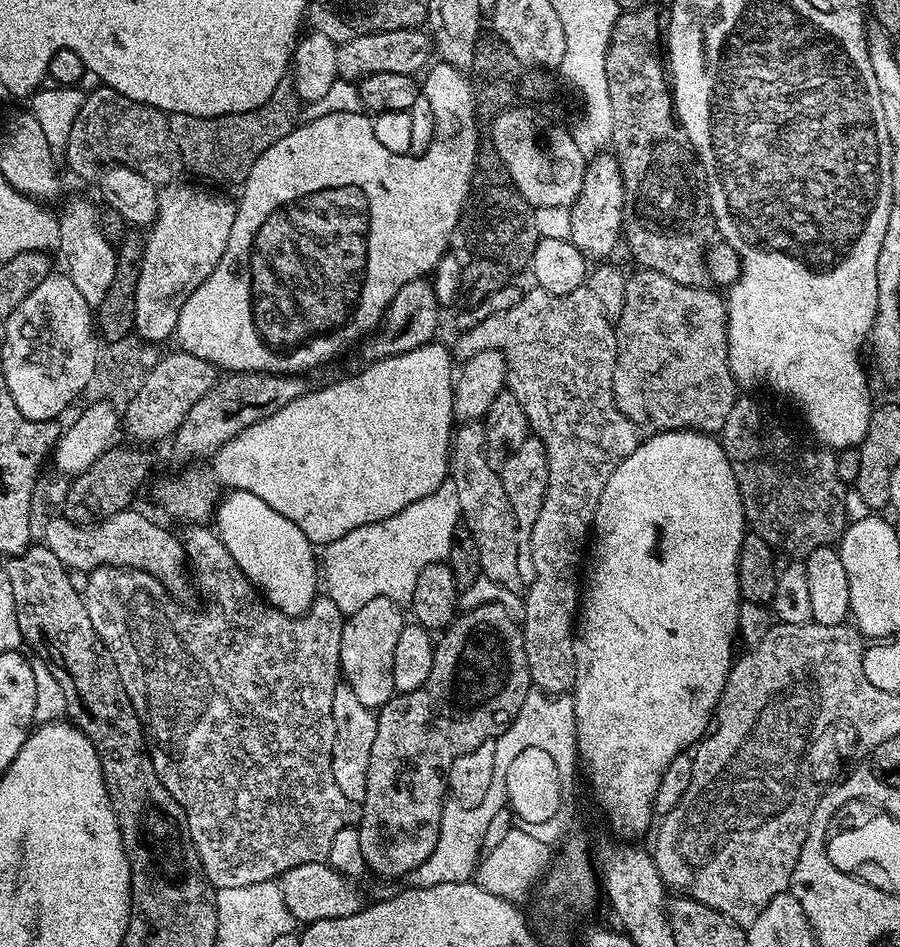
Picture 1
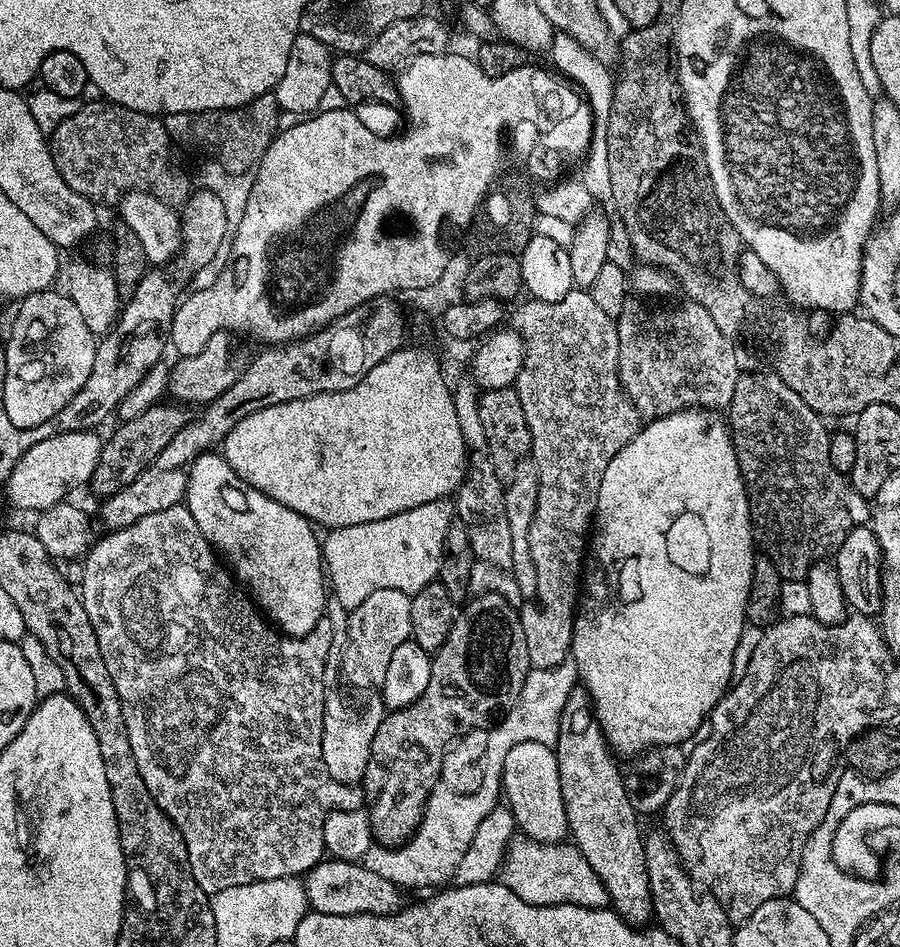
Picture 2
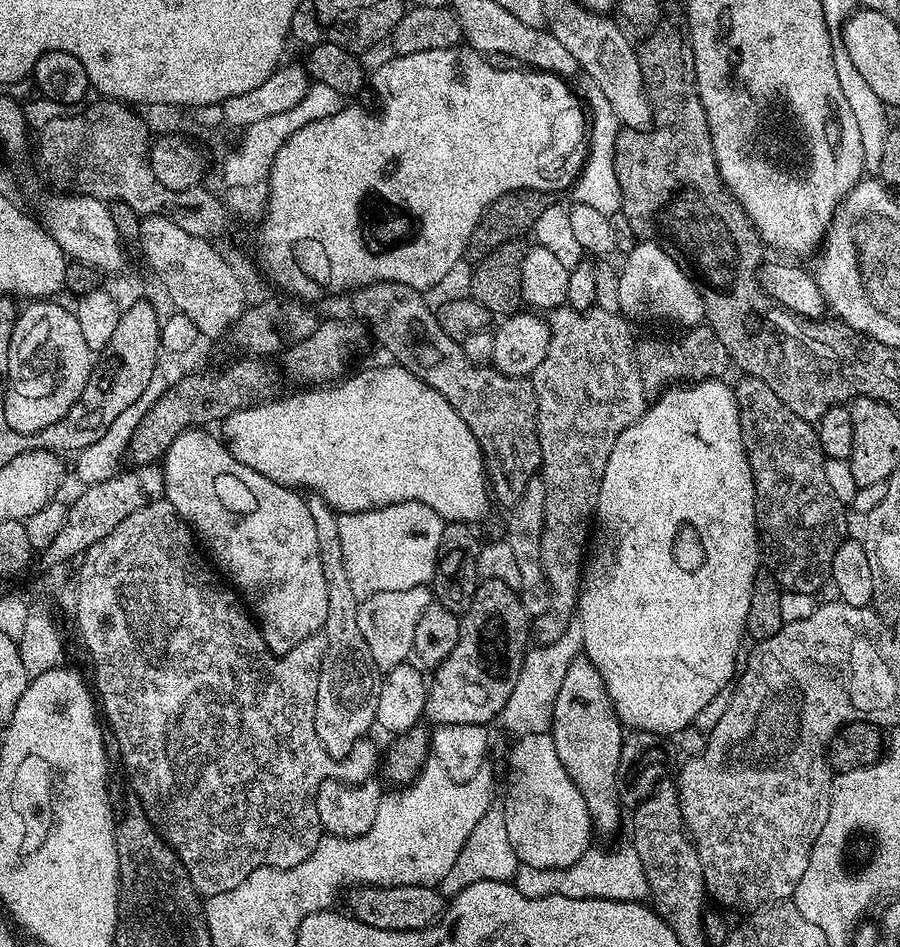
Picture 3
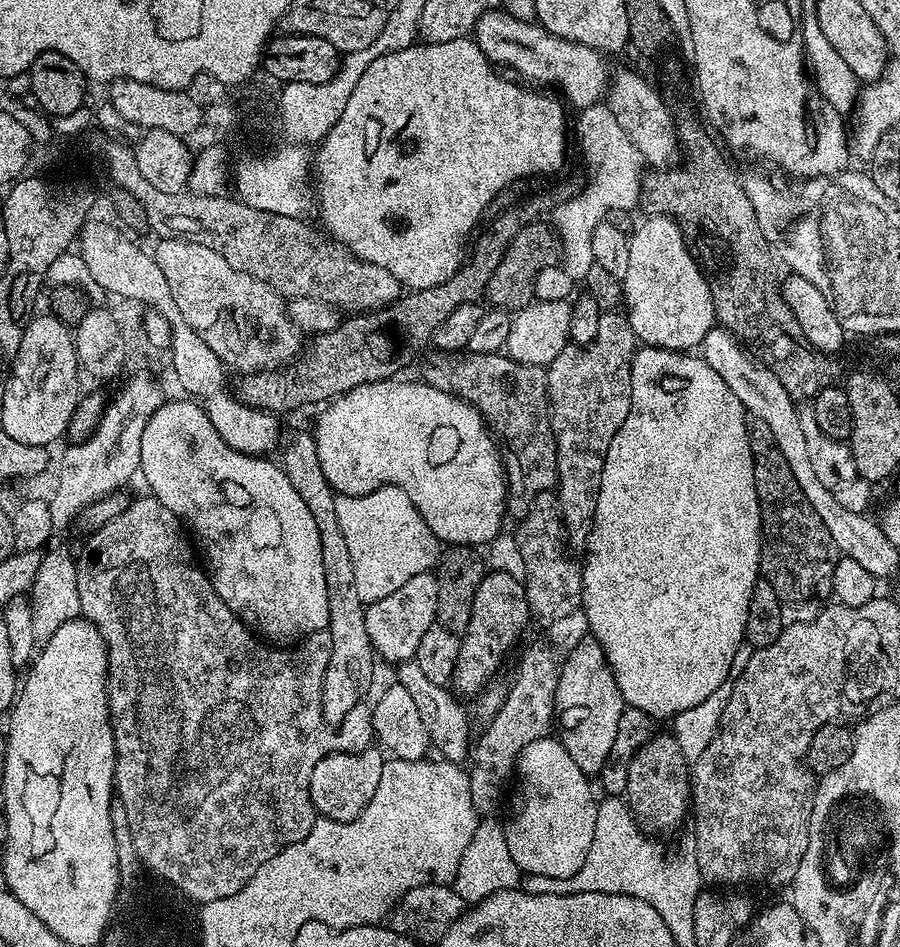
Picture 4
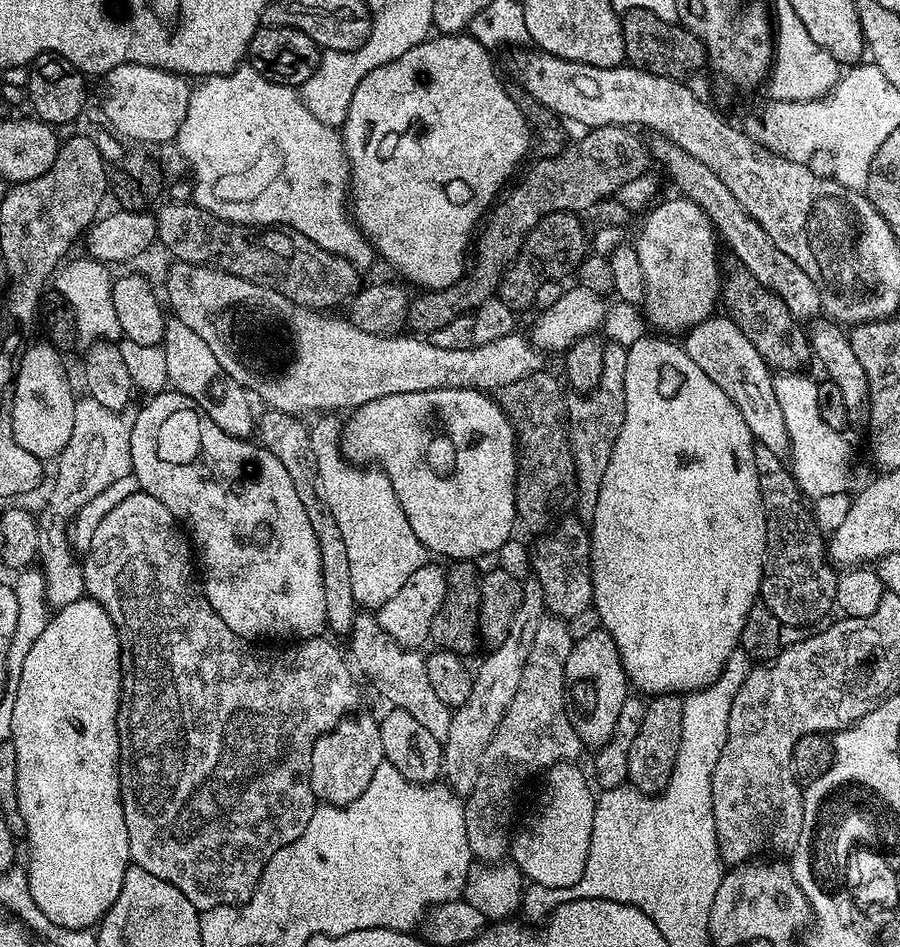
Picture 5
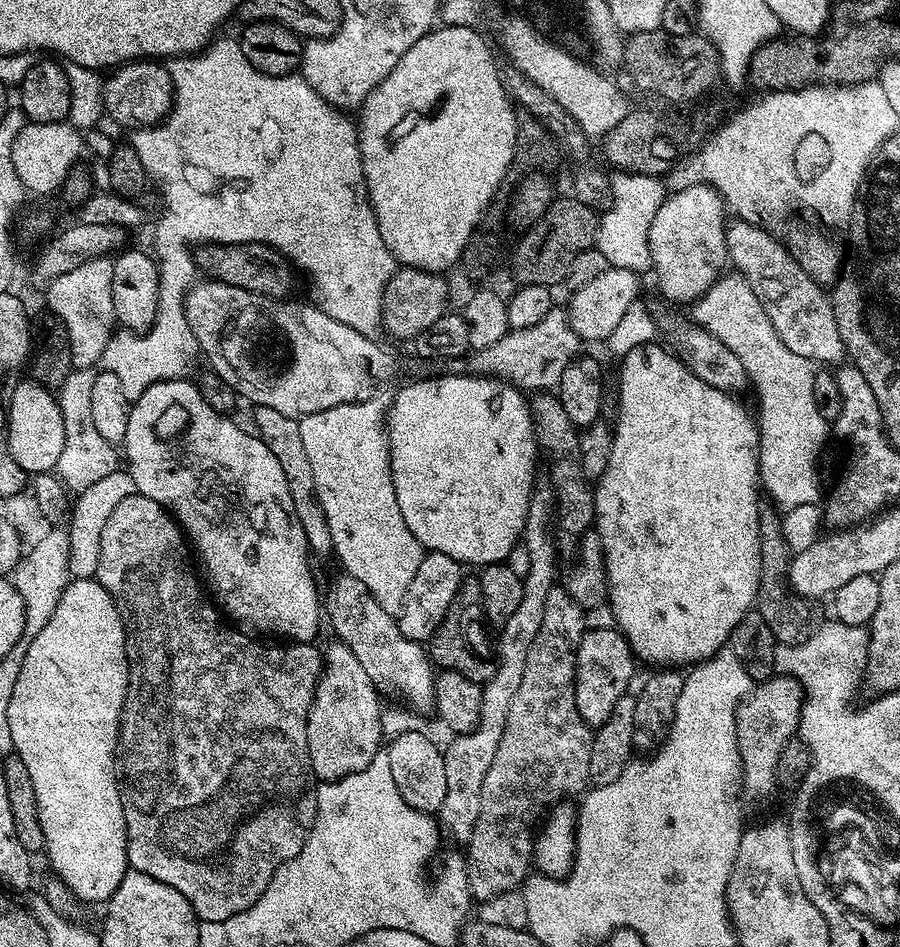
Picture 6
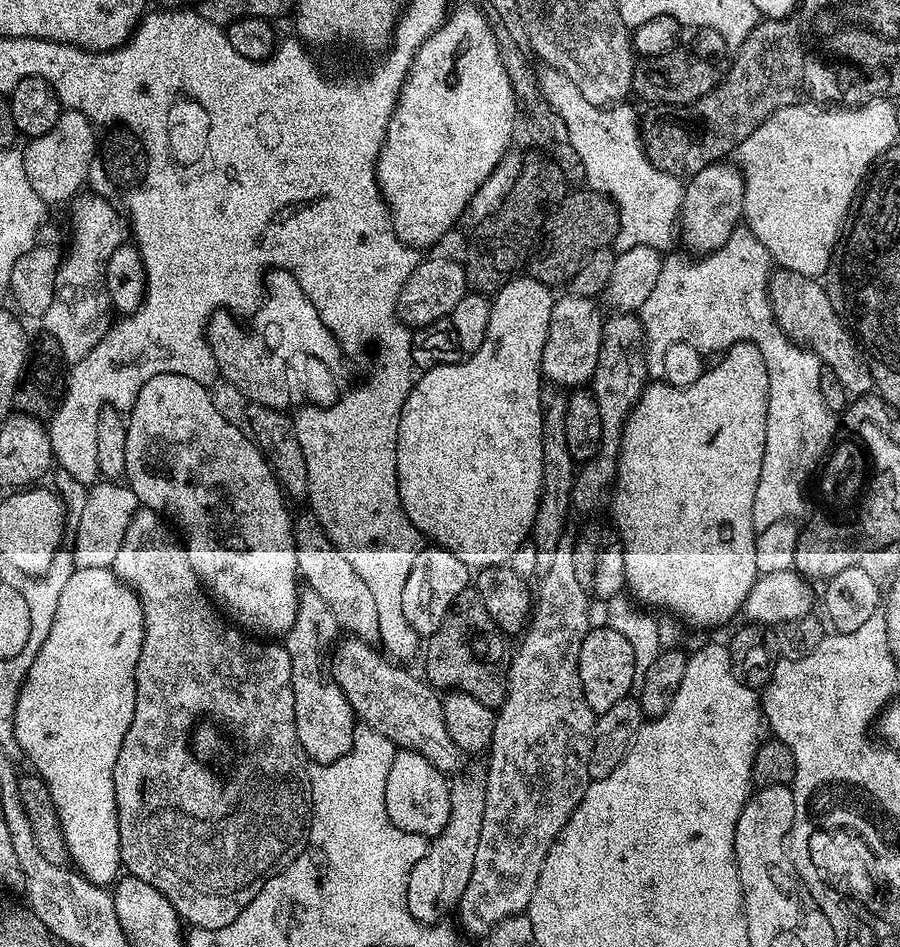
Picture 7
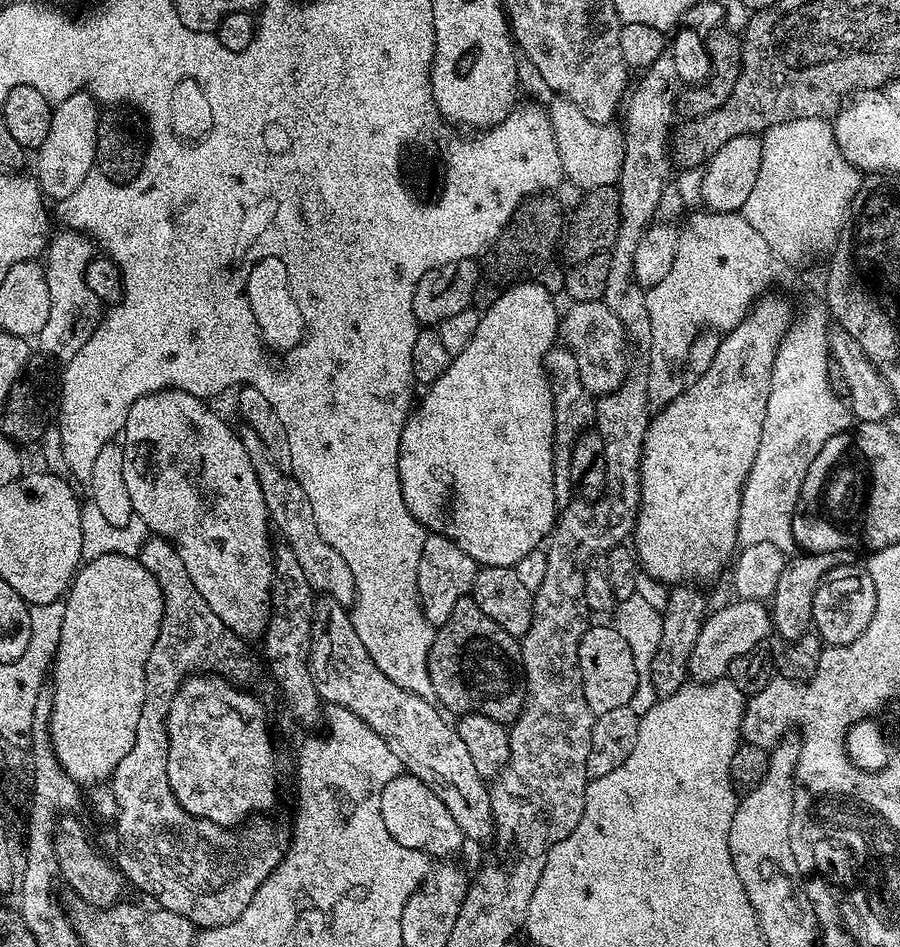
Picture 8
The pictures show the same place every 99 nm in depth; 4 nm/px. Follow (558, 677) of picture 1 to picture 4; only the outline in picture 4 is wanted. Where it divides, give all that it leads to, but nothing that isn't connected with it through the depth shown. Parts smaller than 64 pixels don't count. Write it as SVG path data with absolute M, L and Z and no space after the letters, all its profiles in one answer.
M608 310L601 313L598 335L592 344L569 344L546 368L556 448L556 493L565 537L571 547L583 549L588 542L606 452L632 405L632 366L637 347L627 315Z

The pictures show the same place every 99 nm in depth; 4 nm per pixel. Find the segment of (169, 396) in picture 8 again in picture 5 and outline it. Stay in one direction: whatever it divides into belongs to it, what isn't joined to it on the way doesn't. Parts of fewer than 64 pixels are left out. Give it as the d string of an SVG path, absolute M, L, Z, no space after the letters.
M165 390L155 393L151 397L152 400L137 416L132 420L132 433L130 434L130 454L132 455L132 474L136 476L140 483L140 491L150 494L154 498L158 498L158 502L162 502L162 506L166 506L166 510L170 510L170 514L175 516L181 525L192 527L190 531L190 544L194 549L195 559L198 561L199 571L202 573L202 583L204 593L210 602L210 606L214 606L214 614L218 614L218 618L222 618L222 622L226 622L226 626L230 626L230 630L234 630L234 634L238 634L242 638L264 642L299 642L301 640L314 640L321 635L320 631L325 631L328 628L328 619L326 618L326 594L322 590L322 558L318 554L318 538L314 538L314 530L310 526L310 518L306 518L306 509L302 507L302 502L298 498L298 490L294 490L294 485L290 483L290 474L286 474L286 466L282 466L282 462L278 458L274 458L274 454L270 454L270 450L266 450L263 444L253 442L248 438L239 436L231 436L226 434L226 430L218 430L218 426L214 426L214 422L207 414L200 411L199 404L195 404L190 398L186 398L186 394L175 390Z

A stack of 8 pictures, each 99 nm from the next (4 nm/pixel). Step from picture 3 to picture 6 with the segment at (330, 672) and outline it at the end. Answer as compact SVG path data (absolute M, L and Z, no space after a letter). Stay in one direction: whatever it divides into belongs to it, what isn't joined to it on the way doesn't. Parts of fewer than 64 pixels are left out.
M259 406L255 412L254 431L262 442L266 442L266 446L270 446L270 454L278 458L278 463L282 466L282 474L286 474L286 486L290 486L290 498L294 498L294 514L298 514L298 522L302 522L309 553L313 557L331 557L334 549L330 538L330 526L326 526L326 514L322 514L322 506L316 497L314 469L311 468L310 458L306 458L306 450L302 446L299 419L282 414L278 410L270 410L270 406Z

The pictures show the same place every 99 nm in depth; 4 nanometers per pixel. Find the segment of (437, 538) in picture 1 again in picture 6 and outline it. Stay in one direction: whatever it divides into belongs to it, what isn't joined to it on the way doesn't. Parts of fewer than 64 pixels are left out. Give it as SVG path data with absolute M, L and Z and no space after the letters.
M380 399L334 406L330 410L299 417L299 422L302 446L306 450L306 458L310 458L311 468L314 469L316 497L322 506L322 514L326 514L326 526L330 526L335 559L340 559L340 564L344 567L341 569L347 575L358 578L358 582L366 582L366 590L370 590L370 594L378 598L382 610L396 614L406 598L410 578L414 578L418 562L422 562L426 550L420 545L418 538L410 534L410 526L406 526L406 518L394 494L392 455L388 452L386 431L389 401Z

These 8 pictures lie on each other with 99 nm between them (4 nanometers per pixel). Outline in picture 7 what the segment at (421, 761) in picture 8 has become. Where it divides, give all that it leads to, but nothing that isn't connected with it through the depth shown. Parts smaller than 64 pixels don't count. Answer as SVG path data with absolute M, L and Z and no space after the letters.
M344 639L335 645L336 657L333 660L331 657L330 675L350 702L352 711L367 727L390 738L397 749L421 752L439 772L452 774L460 764L462 753L443 722L441 693L427 679L420 677L419 680L414 673L404 669L407 667L393 662L383 651L375 652L369 641Z

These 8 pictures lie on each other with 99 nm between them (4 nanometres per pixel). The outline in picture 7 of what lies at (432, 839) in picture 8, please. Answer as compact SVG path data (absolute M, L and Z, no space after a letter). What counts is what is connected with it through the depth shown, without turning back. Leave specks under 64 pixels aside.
M409 748L397 751L394 762L390 762L390 774L386 774L384 791L386 814L390 822L394 822L394 826L410 834L434 837L443 830L450 818L451 801L450 780L445 773L439 772L421 752Z

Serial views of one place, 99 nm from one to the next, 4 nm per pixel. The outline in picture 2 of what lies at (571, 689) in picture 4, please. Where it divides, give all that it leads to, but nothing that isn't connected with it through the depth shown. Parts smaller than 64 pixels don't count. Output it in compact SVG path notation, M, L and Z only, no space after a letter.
M582 686L570 690L570 698L566 698L554 751L571 843L576 845L582 858L590 862L594 874L598 874L615 912L627 924L647 925L647 920L651 921L653 915L641 821L634 806L630 806L624 772L616 765L617 757L608 746L608 740L592 710L592 700Z

